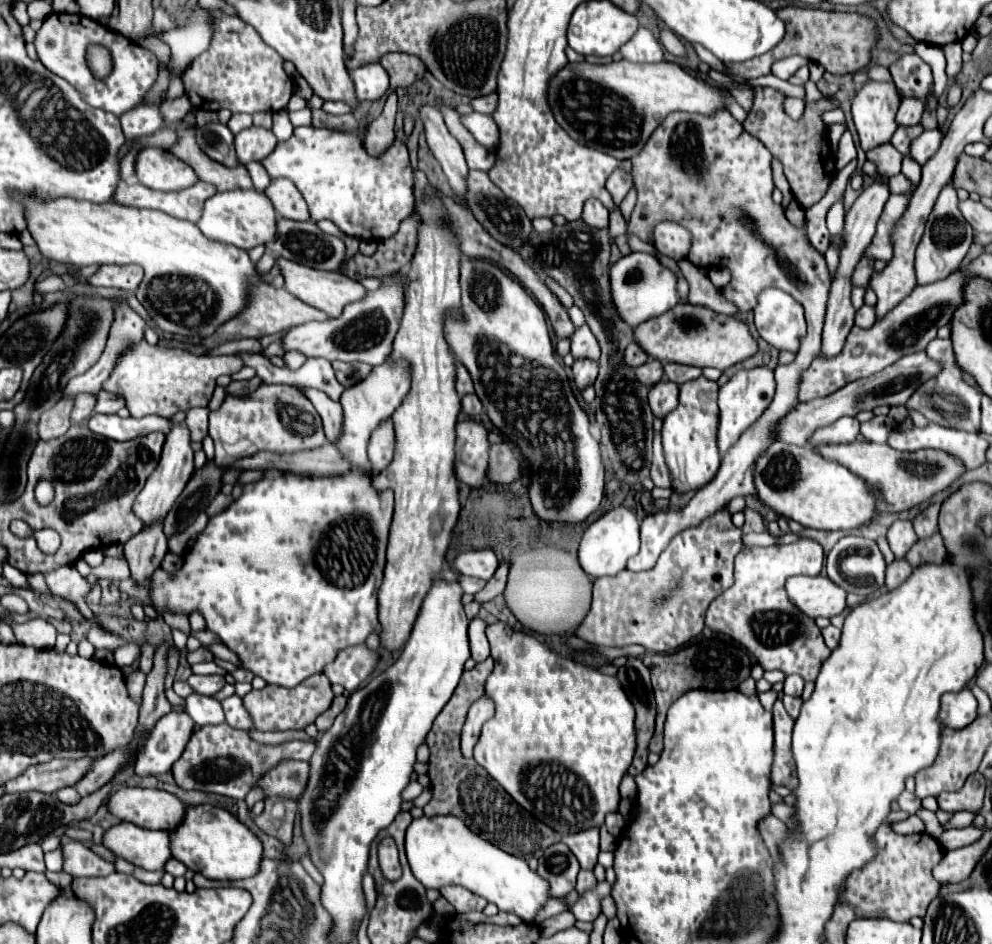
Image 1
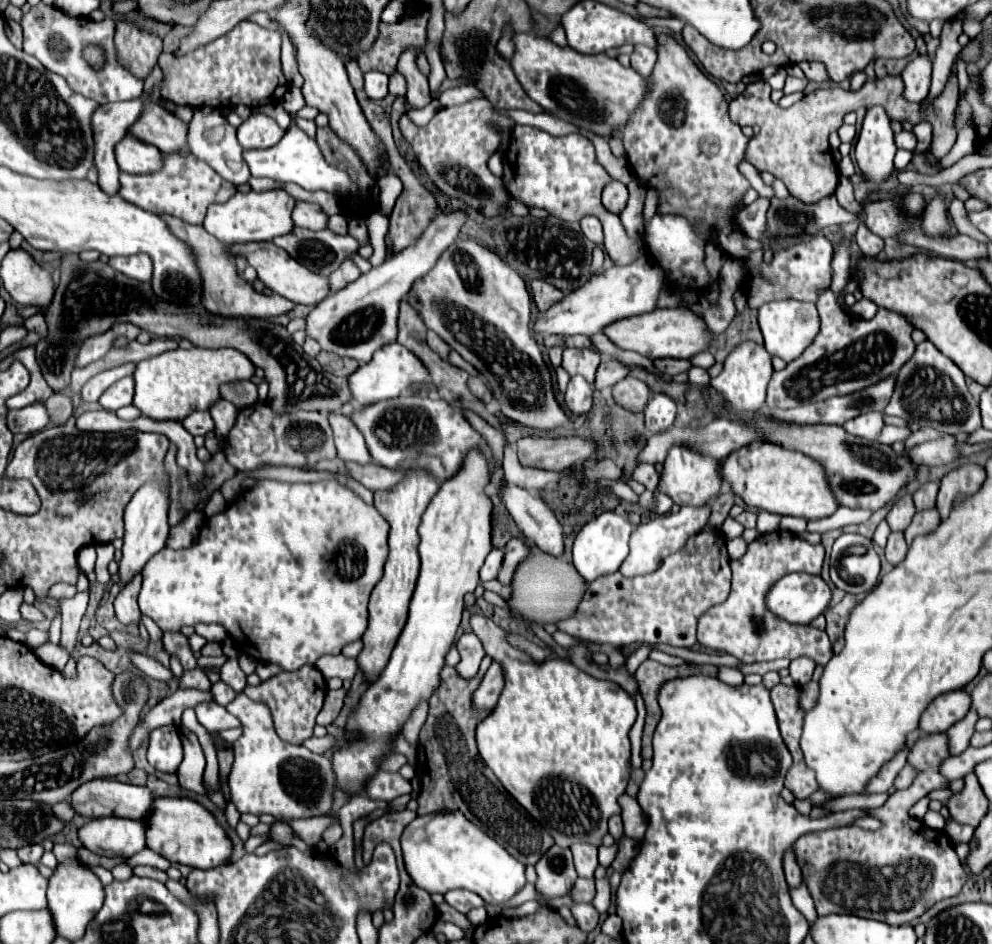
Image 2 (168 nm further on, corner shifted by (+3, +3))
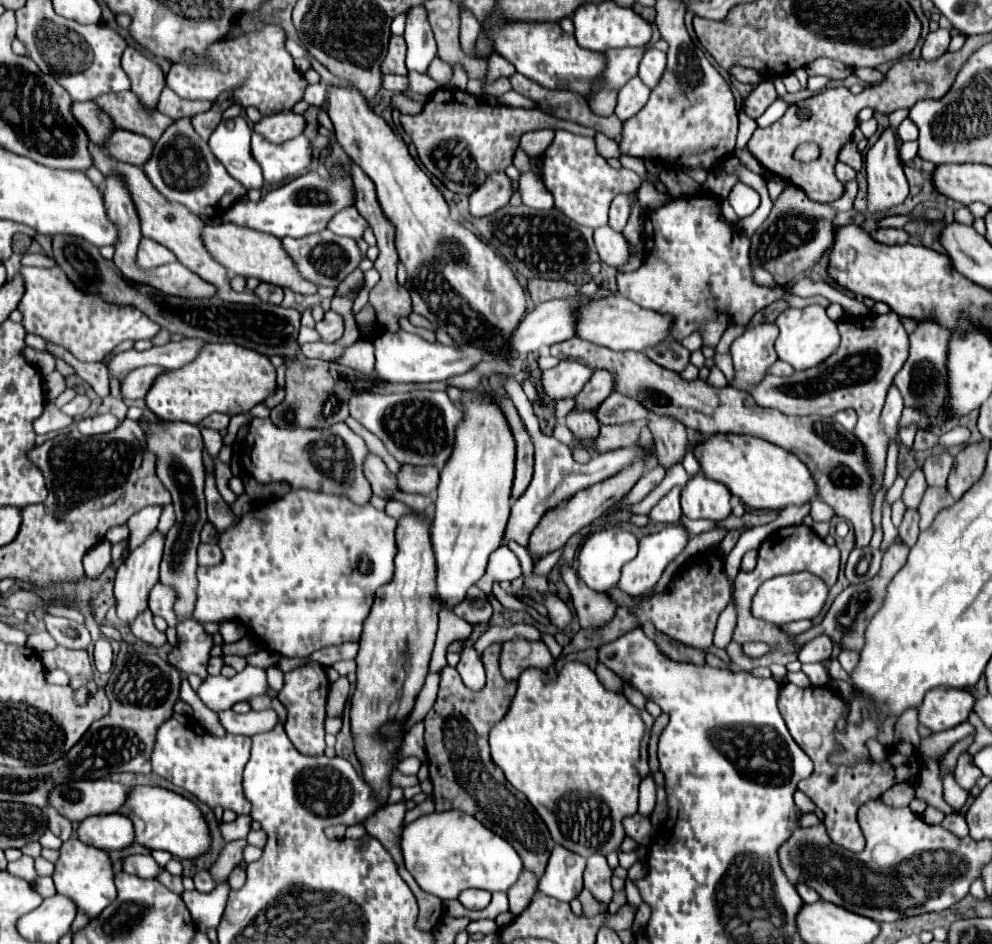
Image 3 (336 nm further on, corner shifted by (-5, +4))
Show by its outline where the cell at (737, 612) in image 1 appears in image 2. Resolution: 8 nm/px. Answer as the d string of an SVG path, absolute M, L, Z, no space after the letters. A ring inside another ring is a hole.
M789 530L761 534L747 546L747 552L739 560L731 560L731 594L723 604L709 608L701 616L697 628L699 644L711 650L727 652L745 664L777 658L793 660L799 656L809 656L817 664L827 664L833 656L833 650L825 630L817 630L809 624L789 624L783 618L769 612L763 604L765 592L773 586L773 582L791 572L807 572L819 576L823 560L825 548L821 544L813 546Z

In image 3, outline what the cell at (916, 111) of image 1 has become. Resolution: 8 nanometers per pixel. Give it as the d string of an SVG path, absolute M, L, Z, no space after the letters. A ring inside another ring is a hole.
M937 29L937 31L929 33L921 47L921 59L925 59L925 61L939 59L949 49L949 41L951 41L951 35L947 29Z

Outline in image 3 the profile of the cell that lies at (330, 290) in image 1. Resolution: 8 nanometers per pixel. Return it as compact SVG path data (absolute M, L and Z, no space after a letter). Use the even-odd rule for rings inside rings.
M217 223L217 225L207 225L203 231L203 239L205 239L205 247L207 251L223 265L227 267L229 273L235 275L243 275L243 277L257 277L259 281L265 283L273 283L277 287L283 289L291 289L295 293L301 295L313 295L317 293L317 285L307 281L297 265L293 263L293 259L287 255L287 251L281 245L281 239L259 233L259 231L247 231L245 227L233 227L227 223Z

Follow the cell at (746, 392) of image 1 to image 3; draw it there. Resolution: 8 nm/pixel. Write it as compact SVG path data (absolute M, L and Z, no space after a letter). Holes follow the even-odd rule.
M761 323L747 329L741 337L733 341L733 387L751 393L767 377L769 367L777 361L777 353L773 347L777 335L779 331L775 323Z

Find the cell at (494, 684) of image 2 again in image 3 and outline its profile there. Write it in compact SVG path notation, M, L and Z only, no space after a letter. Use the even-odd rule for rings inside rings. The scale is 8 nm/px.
M515 637L501 645L499 667L503 679L507 681L517 681L517 677L521 675L521 671L527 669L527 665L537 669L547 669L553 663L555 659L551 657L543 641L527 641L523 637Z

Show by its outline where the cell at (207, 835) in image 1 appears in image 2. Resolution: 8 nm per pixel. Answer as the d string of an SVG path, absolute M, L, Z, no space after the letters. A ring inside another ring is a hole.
M155 798L153 812L145 818L145 844L169 862L185 864L191 868L215 868L229 860L231 842L219 822L199 802L189 798Z

